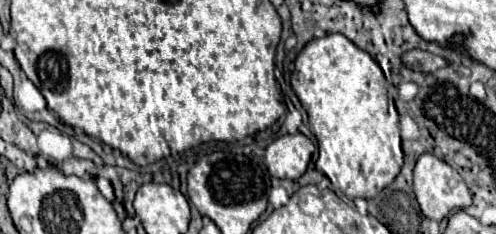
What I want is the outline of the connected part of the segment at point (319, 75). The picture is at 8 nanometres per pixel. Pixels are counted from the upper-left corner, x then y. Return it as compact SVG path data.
M328 33L304 45L294 61L290 85L308 113L312 135L318 141L316 169L348 199L376 197L404 163L399 114L388 94L380 65L342 33Z

